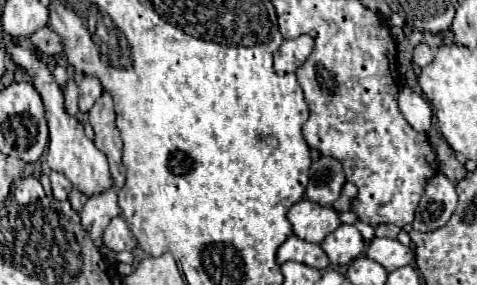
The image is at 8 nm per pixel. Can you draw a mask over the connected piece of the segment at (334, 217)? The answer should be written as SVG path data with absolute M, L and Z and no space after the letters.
M303 197L289 209L287 219L291 221L293 233L297 237L313 243L321 243L341 225L339 213L333 207L323 207L319 203L309 201L307 197Z

